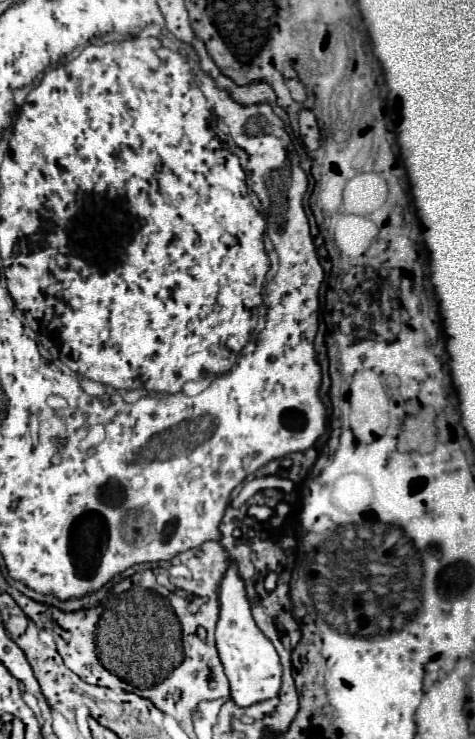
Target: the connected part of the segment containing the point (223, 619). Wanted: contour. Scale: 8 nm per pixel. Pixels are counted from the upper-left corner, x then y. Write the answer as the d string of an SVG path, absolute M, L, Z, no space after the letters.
M229 566L228 576L220 586L220 620L216 626L218 656L224 664L224 672L230 680L230 698L236 706L248 708L252 704L270 700L280 690L280 660L272 642L258 630L252 618L251 604L246 598L244 582L238 578L234 566Z

